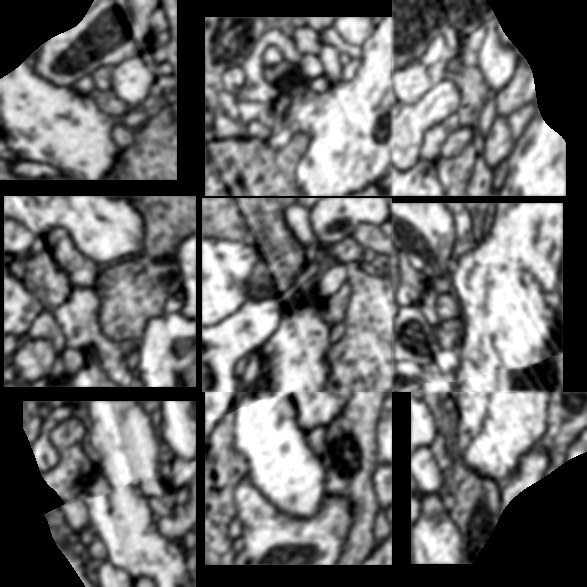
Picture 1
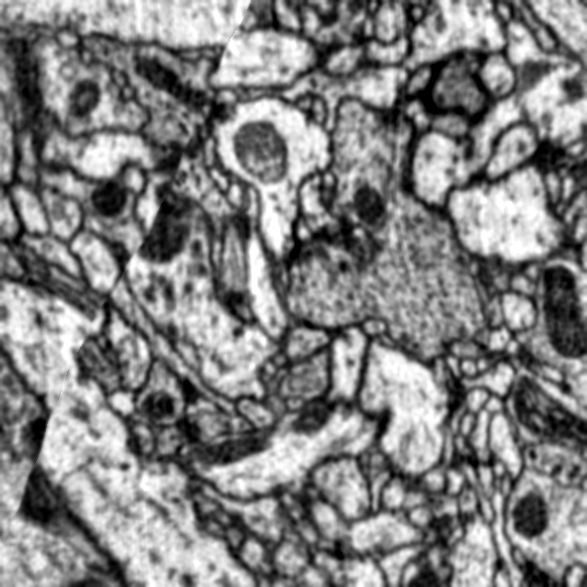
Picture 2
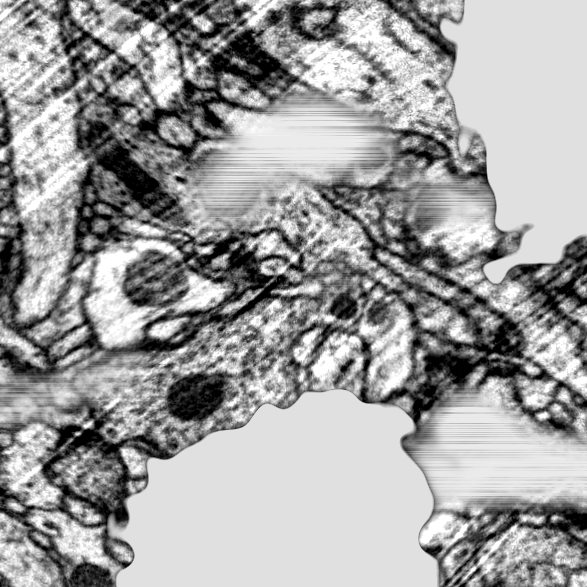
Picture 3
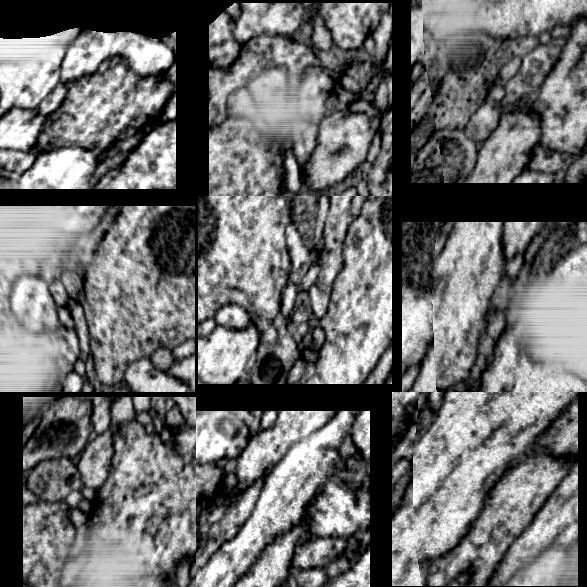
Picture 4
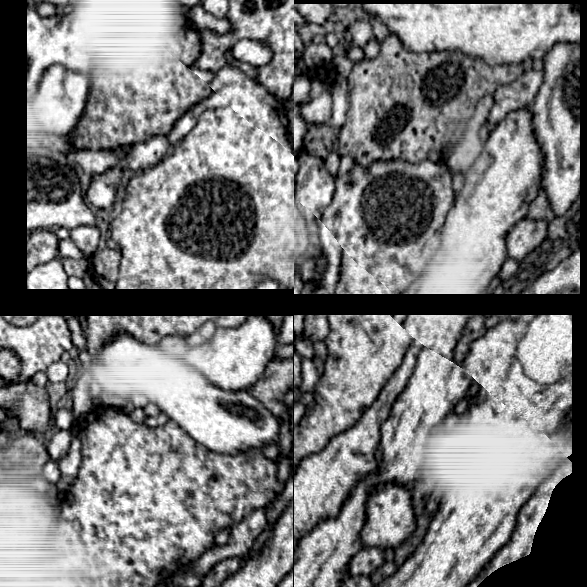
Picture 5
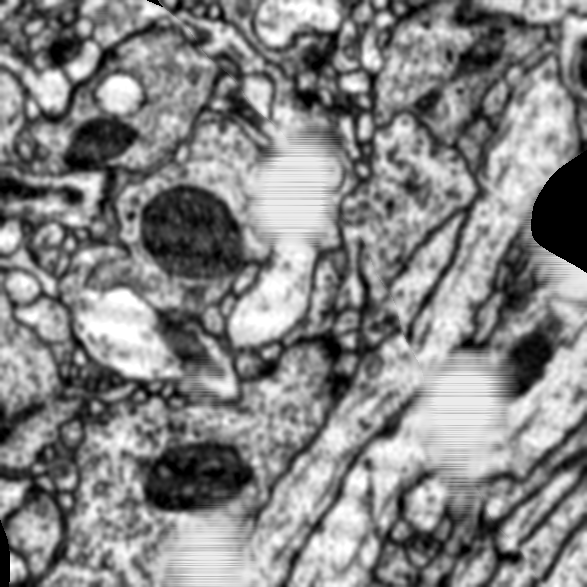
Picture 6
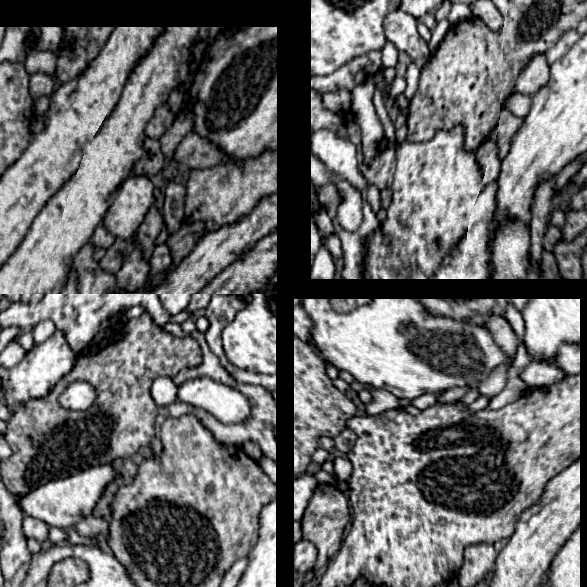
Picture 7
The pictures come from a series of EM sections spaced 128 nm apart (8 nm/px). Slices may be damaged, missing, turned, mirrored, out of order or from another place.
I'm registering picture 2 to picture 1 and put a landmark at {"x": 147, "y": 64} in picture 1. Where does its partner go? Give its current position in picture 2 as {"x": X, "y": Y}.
{"x": 518, "y": 332}

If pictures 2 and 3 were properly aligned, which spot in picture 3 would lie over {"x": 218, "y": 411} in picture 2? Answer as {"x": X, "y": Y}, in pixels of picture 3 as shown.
{"x": 371, "y": 223}

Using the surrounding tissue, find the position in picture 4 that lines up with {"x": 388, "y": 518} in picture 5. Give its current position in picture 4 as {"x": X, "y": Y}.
{"x": 357, "y": 515}

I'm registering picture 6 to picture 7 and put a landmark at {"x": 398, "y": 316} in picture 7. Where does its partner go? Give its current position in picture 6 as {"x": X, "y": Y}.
{"x": 135, "y": 288}

